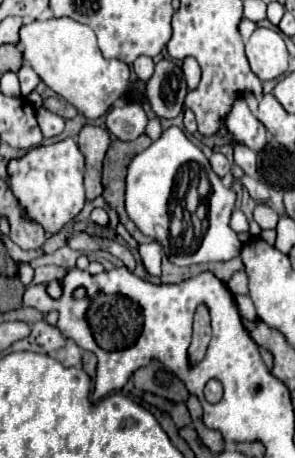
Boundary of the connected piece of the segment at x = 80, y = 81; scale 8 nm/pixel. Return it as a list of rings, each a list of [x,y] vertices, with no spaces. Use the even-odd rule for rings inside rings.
[[[60,17],[22,25],[20,43],[24,45],[24,61],[38,77],[88,119],[102,117],[128,87],[130,67],[118,59],[104,59],[94,31],[74,19]]]

